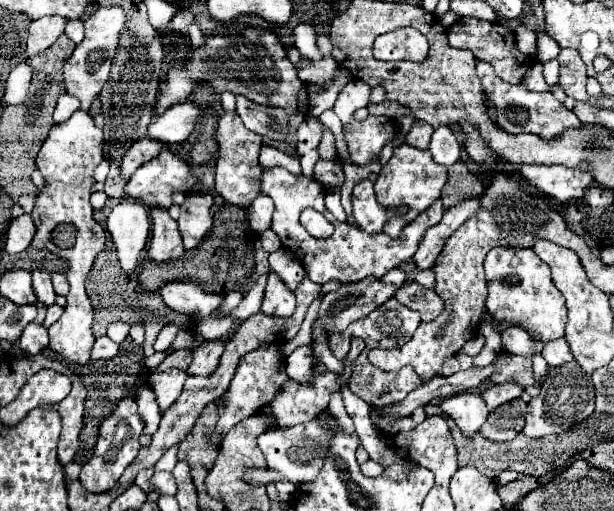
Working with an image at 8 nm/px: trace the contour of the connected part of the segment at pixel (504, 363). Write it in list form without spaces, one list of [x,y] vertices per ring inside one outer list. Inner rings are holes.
[[[500,352],[498,358],[494,360],[496,364],[496,370],[490,374],[490,380],[494,384],[502,384],[506,382],[506,378],[512,378],[516,380],[522,388],[528,388],[528,386],[534,386],[534,384],[544,384],[546,378],[552,374],[552,366],[548,366],[546,374],[538,380],[534,376],[534,370],[532,370],[532,360],[530,358],[524,358],[524,356],[516,356],[516,354],[506,354],[506,352]]]

